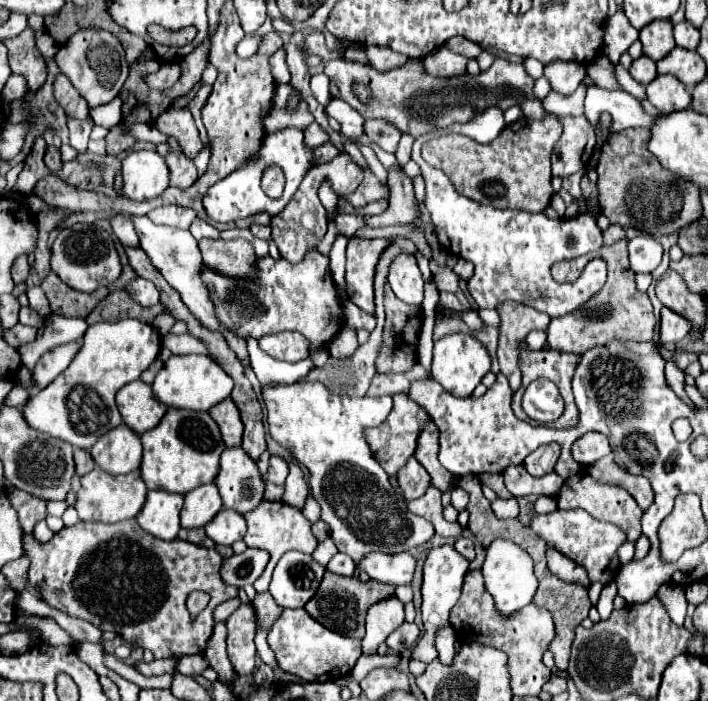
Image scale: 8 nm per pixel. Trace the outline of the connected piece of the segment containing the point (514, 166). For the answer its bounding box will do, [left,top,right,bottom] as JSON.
[422,116,563,212]

